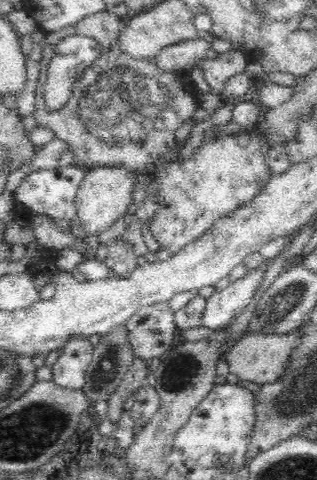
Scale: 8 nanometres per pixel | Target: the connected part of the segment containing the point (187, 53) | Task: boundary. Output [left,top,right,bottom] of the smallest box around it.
[157,35,209,71]

